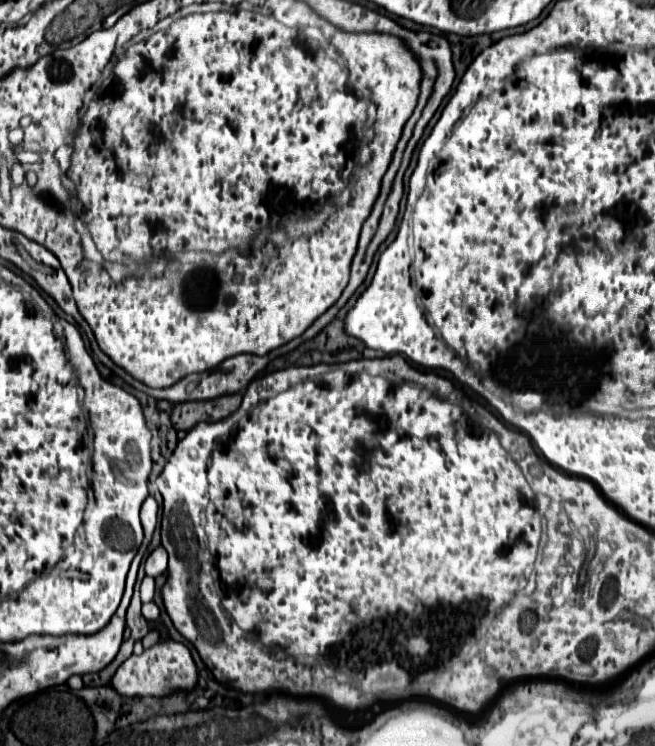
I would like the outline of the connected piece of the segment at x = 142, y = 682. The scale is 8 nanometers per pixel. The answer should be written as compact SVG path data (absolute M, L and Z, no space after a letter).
M163 640L143 650L143 654L131 654L115 672L111 684L121 696L159 696L169 694L175 688L191 690L197 682L197 668L191 658L191 652L185 644L177 640Z

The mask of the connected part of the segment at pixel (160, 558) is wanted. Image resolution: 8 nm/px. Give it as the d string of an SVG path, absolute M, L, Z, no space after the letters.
M159 546L145 560L145 572L147 572L147 576L159 576L165 570L167 570L167 552L163 546Z

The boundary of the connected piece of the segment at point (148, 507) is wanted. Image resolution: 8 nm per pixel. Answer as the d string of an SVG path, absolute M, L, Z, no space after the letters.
M149 496L143 506L141 506L141 524L143 524L143 530L145 530L145 540L143 544L149 546L151 542L151 536L155 532L155 526L157 526L157 512L159 512L159 504L153 496Z

